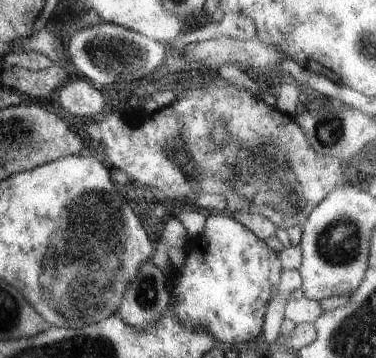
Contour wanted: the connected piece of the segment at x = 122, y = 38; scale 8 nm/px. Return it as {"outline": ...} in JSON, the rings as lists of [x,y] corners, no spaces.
{"outline":[[[94,23],[78,29],[76,33],[68,35],[66,39],[66,55],[68,63],[76,69],[78,77],[88,79],[96,85],[110,85],[116,91],[118,83],[130,83],[142,79],[144,75],[152,73],[158,65],[162,65],[166,57],[166,43],[150,39],[142,33],[130,31],[126,27],[114,23]]]}

